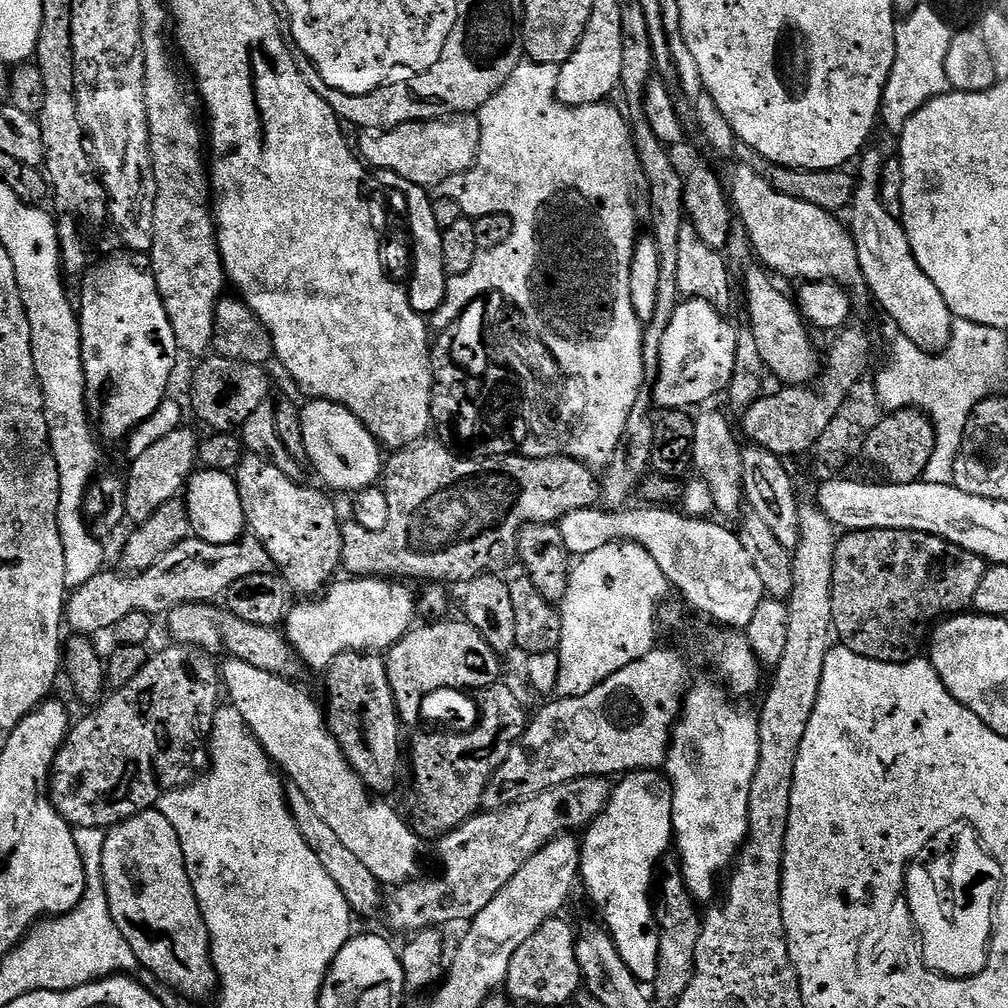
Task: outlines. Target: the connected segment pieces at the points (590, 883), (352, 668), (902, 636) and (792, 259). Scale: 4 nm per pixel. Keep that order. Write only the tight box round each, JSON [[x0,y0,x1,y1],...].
[[580,770,674,982],[324,651,402,794],[832,532,986,664],[730,163,865,289]]

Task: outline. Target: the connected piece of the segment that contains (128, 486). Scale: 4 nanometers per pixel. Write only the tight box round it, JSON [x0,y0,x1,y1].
[124,426,198,525]

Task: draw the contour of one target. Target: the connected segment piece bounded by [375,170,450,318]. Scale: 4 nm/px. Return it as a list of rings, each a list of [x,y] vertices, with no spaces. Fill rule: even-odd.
[[[379,170],[375,175],[375,183],[381,188],[401,188],[406,190],[408,201],[412,204],[414,270],[406,291],[410,306],[414,306],[414,310],[420,313],[421,316],[425,318],[431,317],[432,313],[438,311],[442,306],[442,302],[446,298],[446,290],[450,279],[450,275],[443,264],[443,231],[438,226],[438,222],[434,222],[433,197],[425,185],[406,182],[406,178],[398,178],[398,174],[394,174],[390,170]]]

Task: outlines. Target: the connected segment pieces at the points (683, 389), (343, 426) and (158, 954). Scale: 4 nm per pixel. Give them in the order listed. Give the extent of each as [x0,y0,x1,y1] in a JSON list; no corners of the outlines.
[[651,298,737,410],[300,399,382,494],[102,811,218,1000]]

